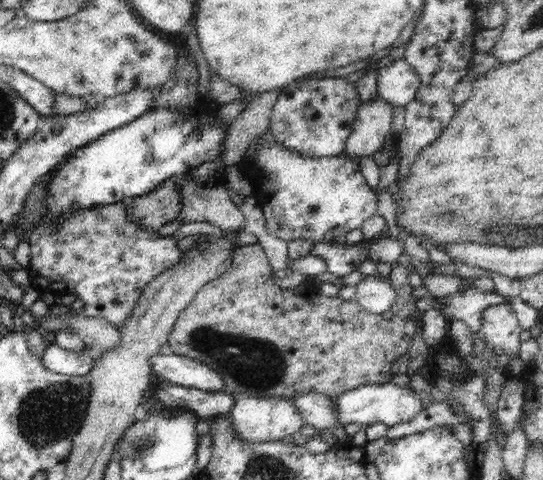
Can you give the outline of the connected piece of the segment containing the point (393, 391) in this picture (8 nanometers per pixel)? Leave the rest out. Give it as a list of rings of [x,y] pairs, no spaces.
[[[388,381],[384,384],[362,385],[354,390],[344,391],[335,398],[335,415],[337,421],[334,428],[342,428],[346,424],[376,424],[382,423],[392,426],[400,422],[408,422],[422,410],[422,400],[410,386],[402,387]]]

